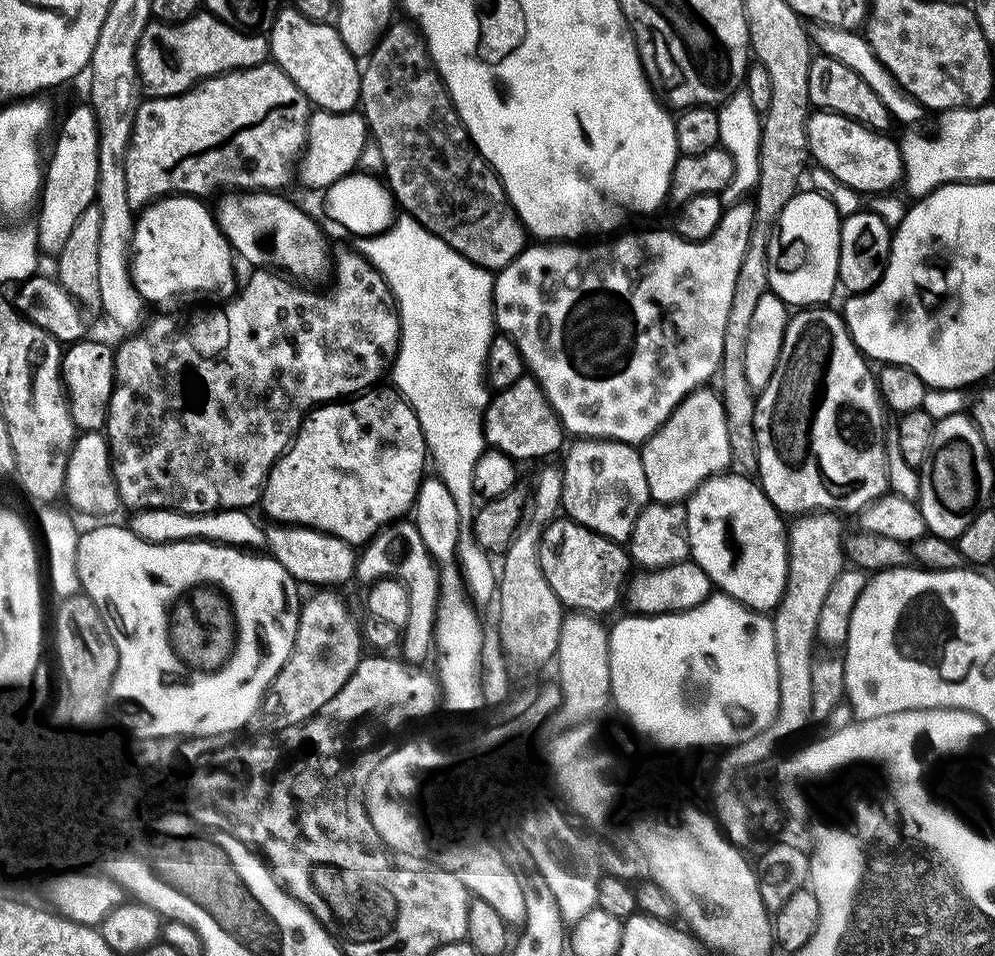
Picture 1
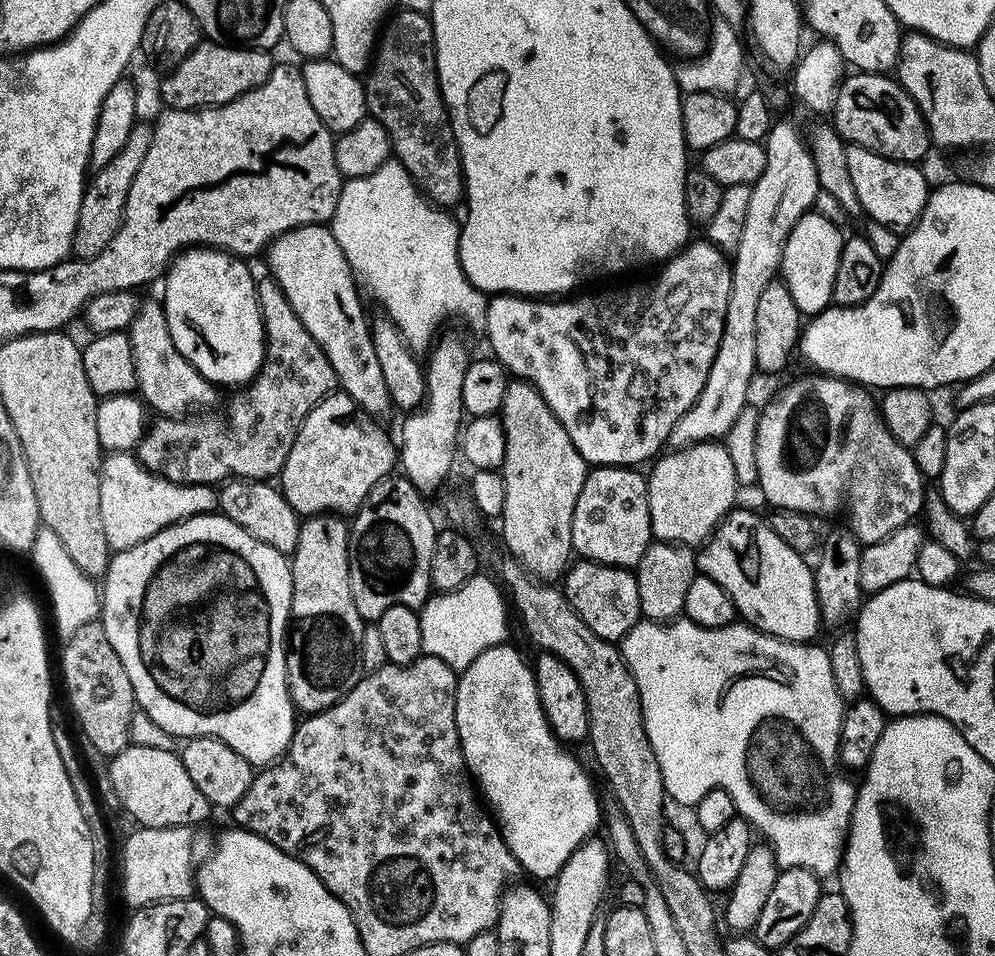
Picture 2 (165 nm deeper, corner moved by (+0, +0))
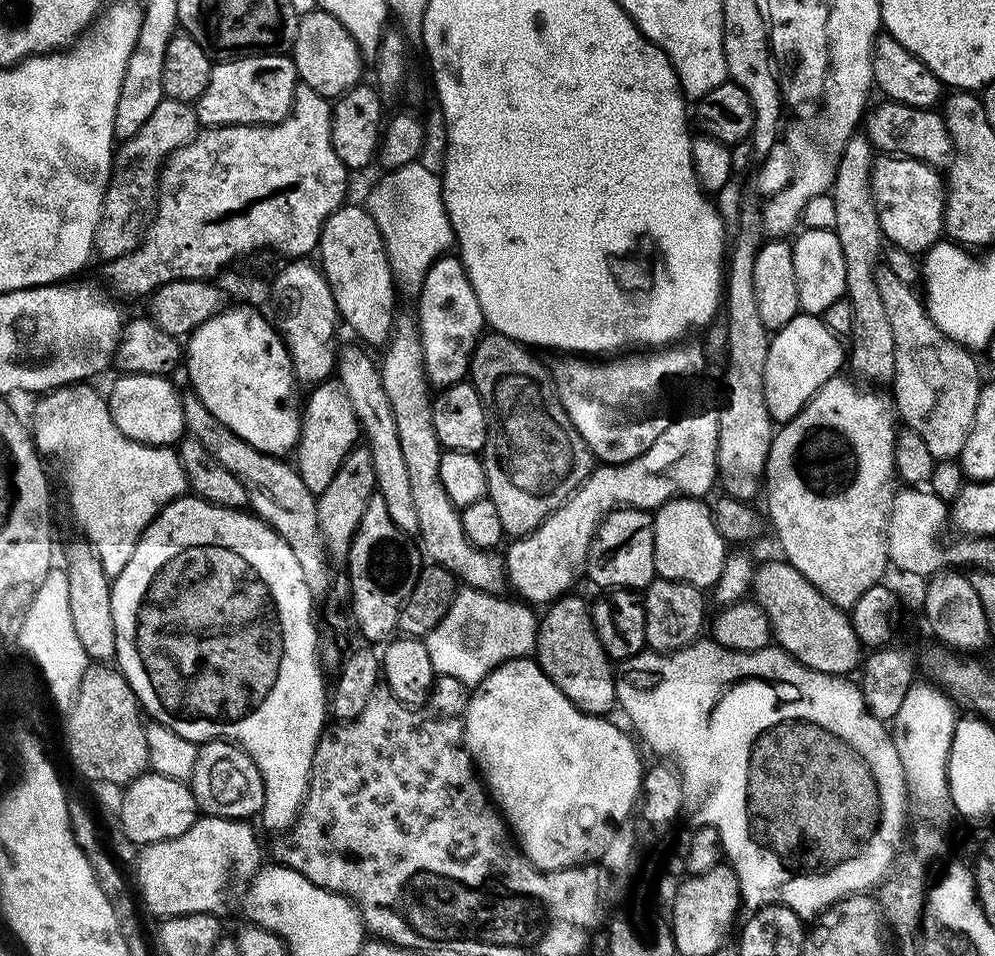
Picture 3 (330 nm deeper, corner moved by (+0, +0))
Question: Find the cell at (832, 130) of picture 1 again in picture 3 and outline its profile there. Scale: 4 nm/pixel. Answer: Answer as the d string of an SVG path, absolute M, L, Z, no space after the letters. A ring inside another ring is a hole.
M877 155L872 161L872 197L876 199L876 213L878 214L878 222L880 223L881 237L883 237L883 239L887 241L891 247L901 248L902 250L906 250L907 252L911 252L913 254L923 254L927 252L933 244L937 243L937 241L941 239L942 233L944 232L944 189L946 184L942 179L941 173L937 171L937 169L933 167L925 167L922 170L924 172L916 172L916 168L918 168L917 161L901 158L898 155Z

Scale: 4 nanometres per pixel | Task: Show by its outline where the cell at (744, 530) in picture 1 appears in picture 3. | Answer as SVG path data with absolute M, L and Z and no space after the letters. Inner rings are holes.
M780 558L761 568L759 565L753 571L750 592L769 620L775 643L798 662L831 676L848 676L857 671L862 645L852 628L849 613L830 603L794 566Z

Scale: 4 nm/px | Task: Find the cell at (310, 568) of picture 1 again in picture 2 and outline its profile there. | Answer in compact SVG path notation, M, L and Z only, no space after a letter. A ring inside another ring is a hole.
M235 478L224 481L219 485L219 511L226 518L242 526L256 540L274 546L274 550L291 554L298 546L301 517L286 502L284 493L275 483L262 480L237 480Z

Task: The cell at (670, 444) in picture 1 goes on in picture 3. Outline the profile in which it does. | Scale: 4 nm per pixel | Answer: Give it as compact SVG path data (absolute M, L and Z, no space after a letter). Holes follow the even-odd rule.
M677 498L655 509L652 518L654 566L659 579L693 584L701 590L711 589L718 582L724 559L730 552L722 534L718 534L718 526L712 521L711 507L704 503L700 498Z

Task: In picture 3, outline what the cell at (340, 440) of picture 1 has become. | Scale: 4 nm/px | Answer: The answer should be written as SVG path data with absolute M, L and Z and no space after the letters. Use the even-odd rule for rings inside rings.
M339 379L324 380L309 392L312 393L308 396L308 404L306 400L302 408L300 441L294 449L294 467L302 482L306 482L306 490L319 494L326 490L330 478L334 478L338 466L342 466L346 454L357 447L362 433L360 423L356 421L354 406L350 406L350 398L346 398L346 390Z

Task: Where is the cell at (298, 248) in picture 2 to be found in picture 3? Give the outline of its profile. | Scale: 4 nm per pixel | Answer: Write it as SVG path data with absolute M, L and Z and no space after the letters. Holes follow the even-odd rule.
M360 348L339 349L338 379L346 390L346 398L350 398L350 406L354 406L356 421L360 423L366 446L372 454L377 493L386 502L386 510L390 510L390 518L394 518L397 526L406 534L416 534L418 510L414 510L414 493L410 491L410 477L406 474L406 462L402 458L402 445L398 443L394 410L390 410L390 398L386 396L386 386L382 384L377 361L372 361L363 352L365 349Z

